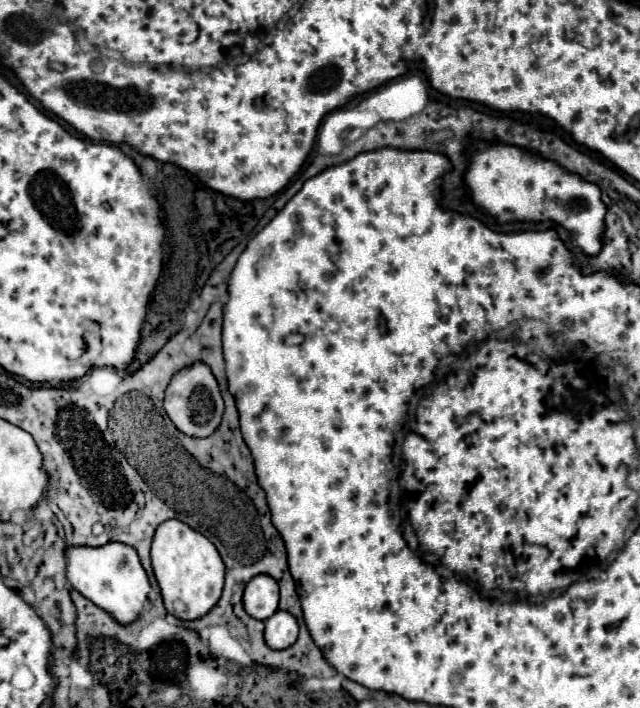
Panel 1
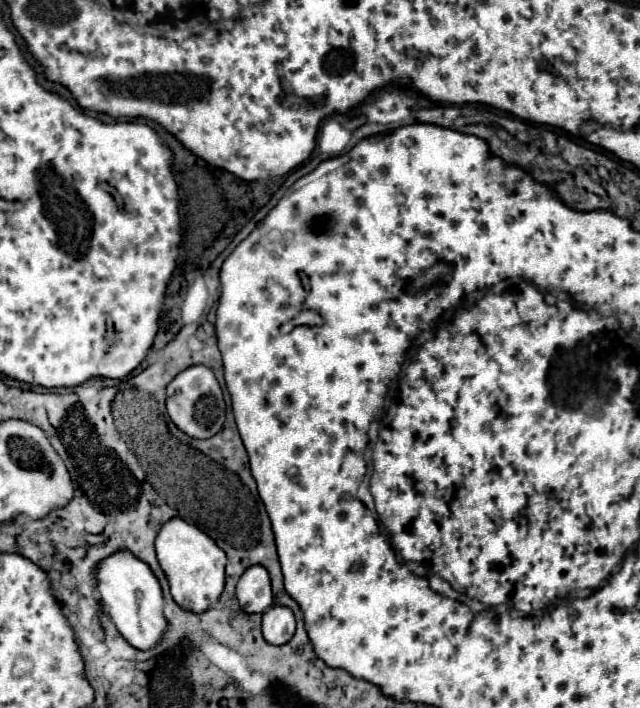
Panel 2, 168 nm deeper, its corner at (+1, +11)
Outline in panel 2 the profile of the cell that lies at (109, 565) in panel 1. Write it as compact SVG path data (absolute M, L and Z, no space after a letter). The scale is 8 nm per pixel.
M120 549L120 553L104 557L104 561L96 567L96 591L100 593L100 601L112 623L132 647L150 649L160 641L166 629L166 619L162 615L162 589L156 575L148 569L148 565L144 565L144 561L132 557L128 549Z

